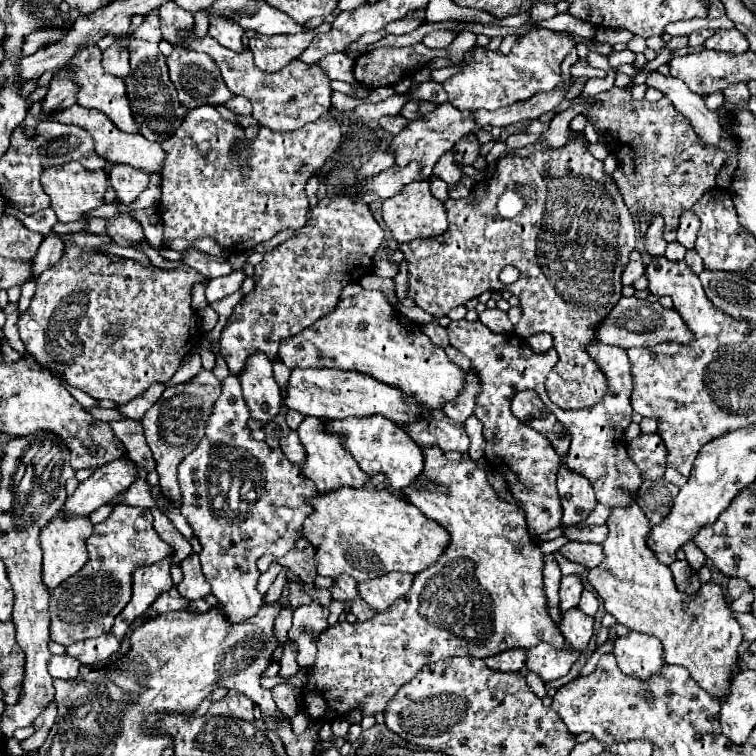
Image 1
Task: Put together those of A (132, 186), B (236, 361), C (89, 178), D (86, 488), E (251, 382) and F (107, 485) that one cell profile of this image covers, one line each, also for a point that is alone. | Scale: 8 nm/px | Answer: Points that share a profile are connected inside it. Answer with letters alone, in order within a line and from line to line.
A
B
C
D F
E

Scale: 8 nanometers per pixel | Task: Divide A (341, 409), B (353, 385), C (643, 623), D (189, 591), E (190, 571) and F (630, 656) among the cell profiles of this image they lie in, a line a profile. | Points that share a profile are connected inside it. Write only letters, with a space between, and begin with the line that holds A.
A B
C
D E
F

